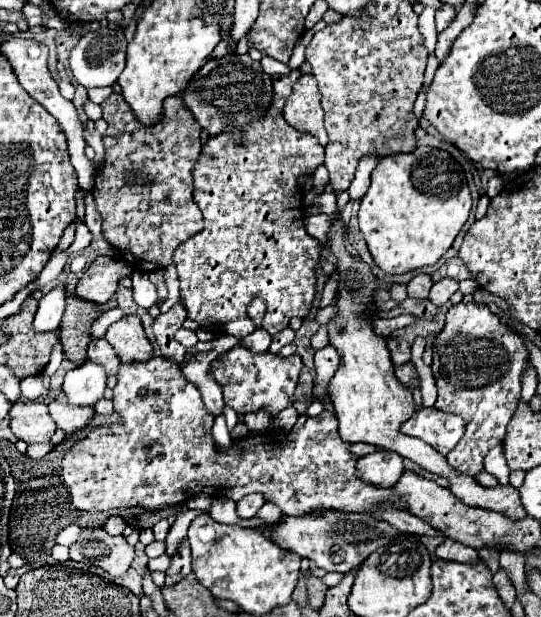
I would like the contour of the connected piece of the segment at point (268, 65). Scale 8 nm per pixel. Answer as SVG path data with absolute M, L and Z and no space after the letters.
M263 55L263 59L261 59L261 67L263 67L263 71L269 73L269 75L277 75L277 73L287 75L287 73L291 71L287 63L277 63L277 61L273 61L269 55Z

